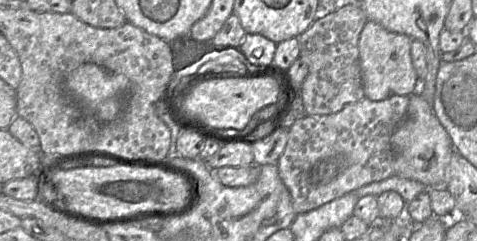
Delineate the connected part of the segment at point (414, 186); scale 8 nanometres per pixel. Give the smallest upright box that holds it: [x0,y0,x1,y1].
[349,175,429,203]

